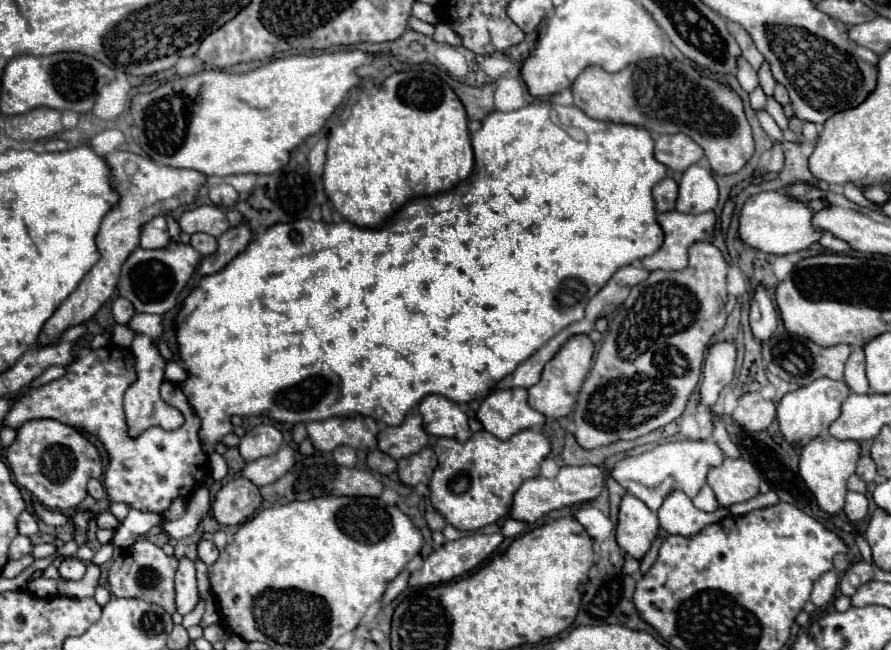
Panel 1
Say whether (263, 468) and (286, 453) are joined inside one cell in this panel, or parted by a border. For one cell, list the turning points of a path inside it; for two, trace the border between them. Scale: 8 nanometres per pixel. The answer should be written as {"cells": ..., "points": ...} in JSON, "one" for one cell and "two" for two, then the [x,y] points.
{"cells":"one","points":[[279,468]]}

